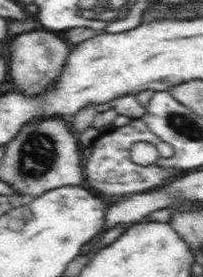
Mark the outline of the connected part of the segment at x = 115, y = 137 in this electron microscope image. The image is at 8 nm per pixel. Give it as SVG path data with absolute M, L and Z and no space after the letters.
M134 122L131 126L113 128L95 139L90 148L92 153L84 163L85 185L98 194L133 194L159 188L165 178L178 172L177 169L161 170L157 164L148 167L139 166L131 161L130 150L136 142L149 142L156 146L160 158L171 158L174 150L170 144L164 143L149 131L142 122Z

